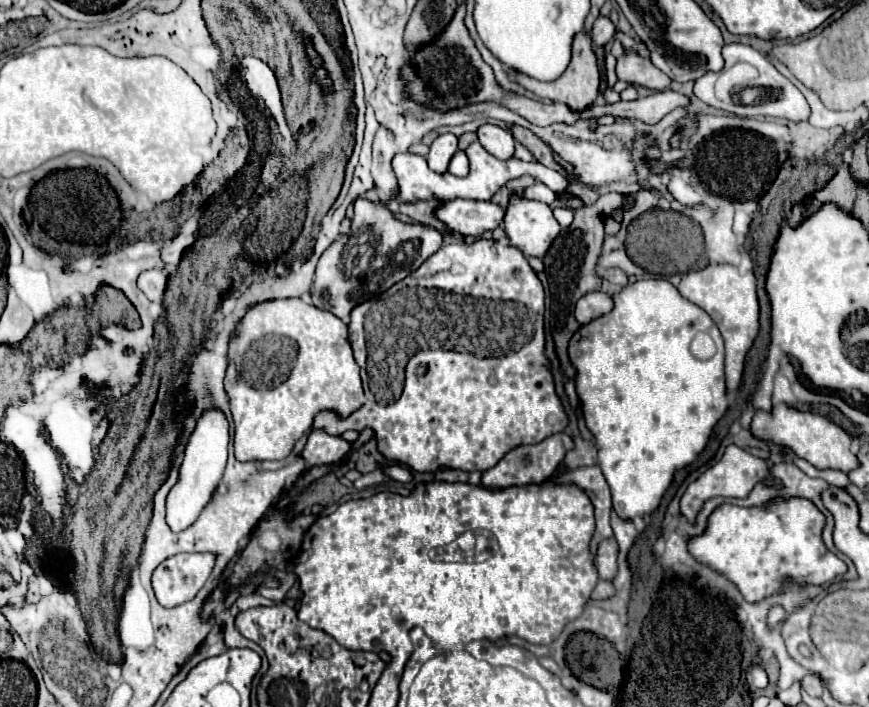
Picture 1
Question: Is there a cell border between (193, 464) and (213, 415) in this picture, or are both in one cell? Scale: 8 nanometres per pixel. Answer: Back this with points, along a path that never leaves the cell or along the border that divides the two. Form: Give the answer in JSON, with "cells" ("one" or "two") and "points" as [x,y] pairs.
{"cells":"one","points":[[209,441]]}

